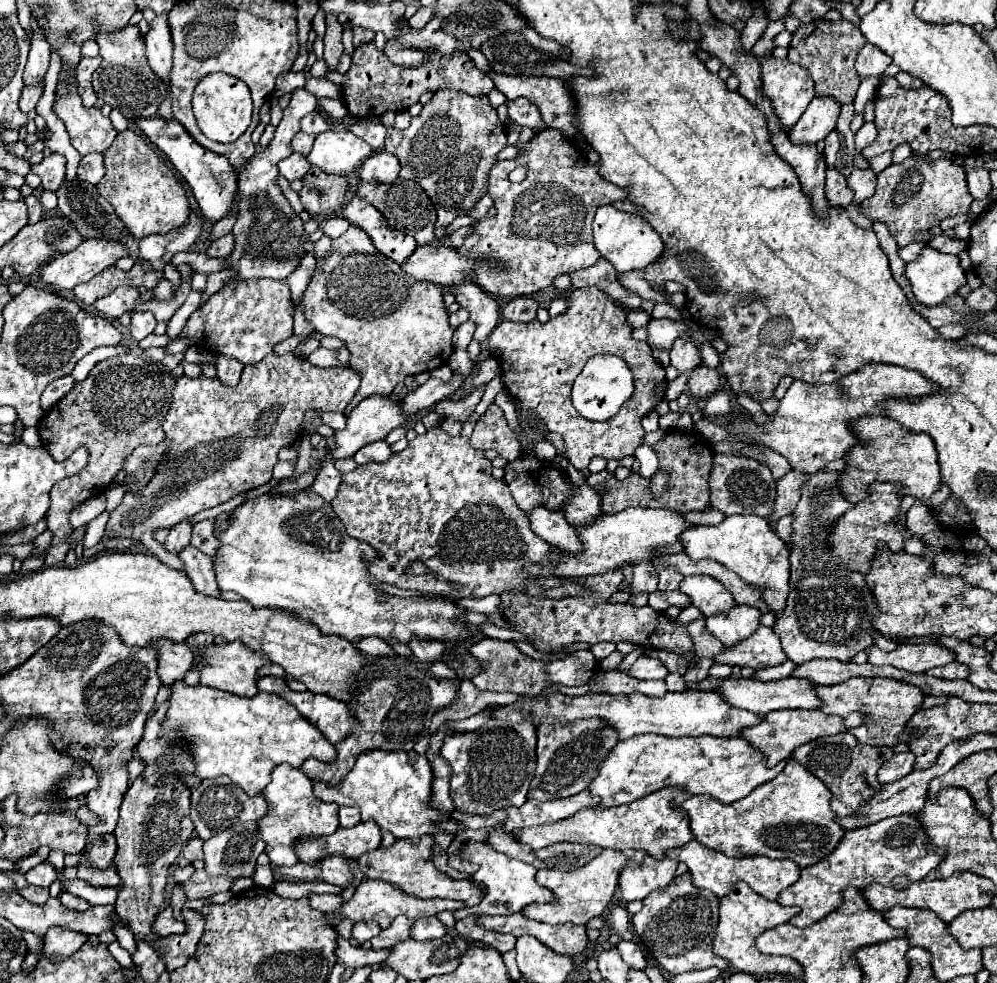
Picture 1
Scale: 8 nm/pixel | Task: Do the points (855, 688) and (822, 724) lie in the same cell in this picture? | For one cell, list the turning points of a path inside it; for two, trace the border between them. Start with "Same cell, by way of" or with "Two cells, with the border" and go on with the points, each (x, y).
Two cells, with the border (819, 710), (826, 715), (848, 716), (851, 712), (863, 713), (863, 716), (865, 716), (864, 723), (849, 731)

